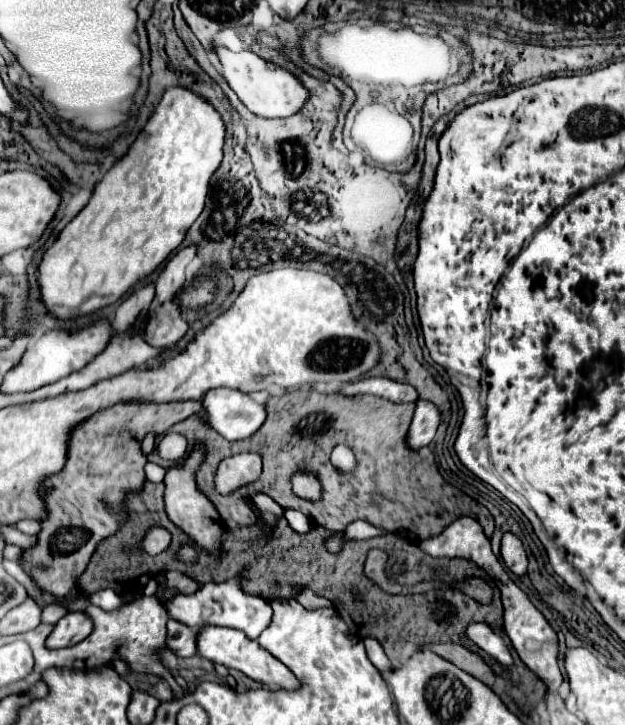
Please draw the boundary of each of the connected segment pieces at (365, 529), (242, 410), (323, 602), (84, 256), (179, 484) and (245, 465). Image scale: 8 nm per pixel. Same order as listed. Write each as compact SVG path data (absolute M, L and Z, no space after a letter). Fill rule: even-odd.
M363 520L353 522L353 526L347 526L345 530L345 538L373 538L373 536L385 536L385 534L389 534L385 528L371 526L369 522L363 522Z
M231 388L207 390L201 398L207 422L227 440L245 440L265 422L265 406Z
M311 590L301 592L301 594L297 596L297 602L299 602L301 606L305 606L307 610L317 610L317 608L329 608L329 606L333 606L331 600L323 598L323 596L315 596Z
M185 86L167 88L127 154L105 172L89 204L45 252L39 266L39 286L49 312L59 318L89 314L117 302L137 280L161 266L181 246L185 232L205 206L209 180L223 160L223 140L225 122L211 102Z
M195 448L195 452L185 460L183 468L171 468L167 472L167 476L165 476L165 510L167 510L167 516L181 530L185 530L199 548L205 548L207 552L217 552L223 524L219 520L217 508L205 498L205 494L201 494L201 490L197 490L195 478L191 476L197 472L197 466L201 466L203 456L205 456L203 448Z
M235 454L225 458L219 464L215 476L215 488L221 494L229 494L243 484L257 480L261 474L261 456L259 454Z

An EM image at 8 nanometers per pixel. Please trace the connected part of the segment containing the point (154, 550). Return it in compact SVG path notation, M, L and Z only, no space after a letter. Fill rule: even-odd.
M153 526L147 530L139 548L141 548L141 552L145 552L149 556L157 556L169 546L169 542L171 542L171 534L161 526Z

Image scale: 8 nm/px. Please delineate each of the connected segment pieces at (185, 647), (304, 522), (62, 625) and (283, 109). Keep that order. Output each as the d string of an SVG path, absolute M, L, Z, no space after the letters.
M169 618L167 622L167 648L177 656L195 656L197 654L197 632L189 626Z
M285 510L285 518L289 520L289 526L301 534L305 534L311 528L311 522L305 514L297 512L297 510Z
M85 610L69 612L55 624L53 632L47 638L47 646L49 648L67 648L67 646L79 644L91 632L93 632L93 620L89 618L89 614Z
M215 48L221 64L223 64L223 76L229 82L229 86L235 90L239 100L257 116L261 118L287 118L297 114L305 102L309 100L309 90L303 86L303 82L289 70L261 60L261 56L249 56L249 50L245 52L231 52L227 48Z

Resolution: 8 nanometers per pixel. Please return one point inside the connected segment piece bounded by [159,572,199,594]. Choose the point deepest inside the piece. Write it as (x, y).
(178, 580)

